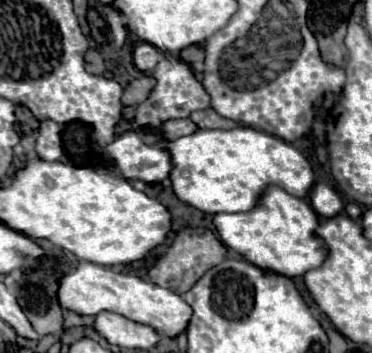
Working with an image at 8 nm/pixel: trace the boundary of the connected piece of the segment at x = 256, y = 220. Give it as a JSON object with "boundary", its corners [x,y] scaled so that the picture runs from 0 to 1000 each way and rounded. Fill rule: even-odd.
{"boundary":[[[720,527],[699,550],[683,595],[640,606],[581,606],[570,629],[602,697],[634,708],[694,759],[731,765],[774,788],[812,782],[817,771],[855,759],[876,725],[871,686],[844,669],[844,652],[855,646],[855,612],[839,584],[812,561],[769,550],[747,527]]]}

